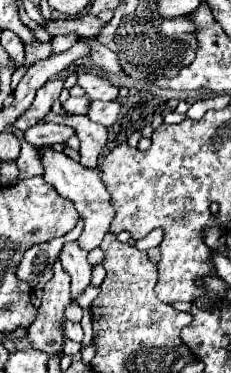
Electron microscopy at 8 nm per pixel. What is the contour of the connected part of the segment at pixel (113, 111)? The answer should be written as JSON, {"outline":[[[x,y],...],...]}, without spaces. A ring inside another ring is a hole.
{"outline":[[[90,101],[88,117],[94,123],[100,123],[104,127],[110,127],[116,121],[120,109],[122,109],[122,105],[118,101]]]}

